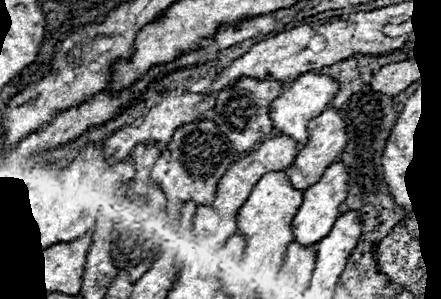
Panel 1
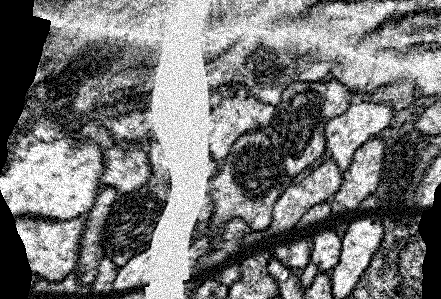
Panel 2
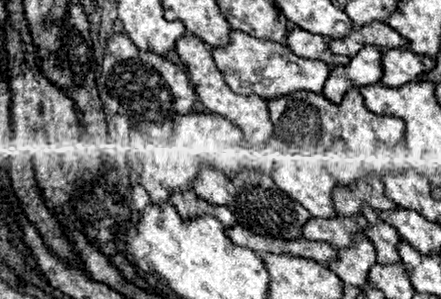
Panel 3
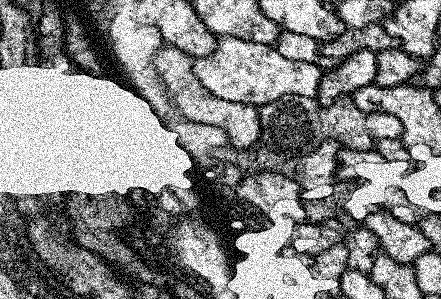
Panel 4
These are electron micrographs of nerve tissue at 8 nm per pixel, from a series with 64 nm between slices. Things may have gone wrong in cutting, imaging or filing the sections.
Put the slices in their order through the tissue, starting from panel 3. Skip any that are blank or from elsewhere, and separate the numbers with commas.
3, 4, 2, 1

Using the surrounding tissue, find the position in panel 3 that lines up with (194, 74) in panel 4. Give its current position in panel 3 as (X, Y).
(218, 70)

